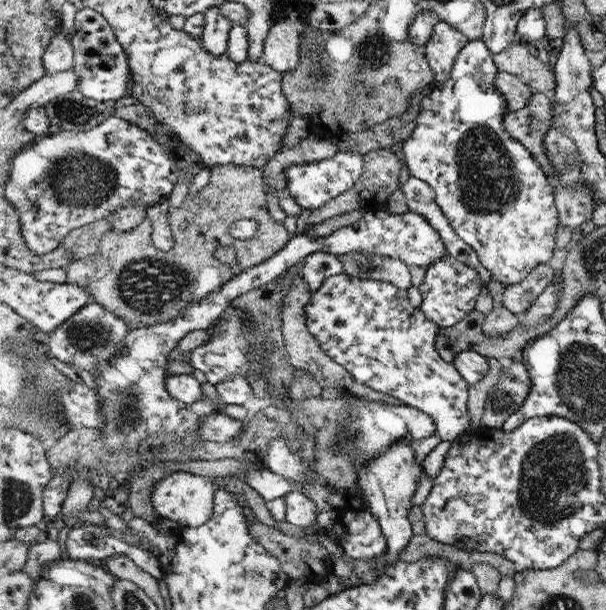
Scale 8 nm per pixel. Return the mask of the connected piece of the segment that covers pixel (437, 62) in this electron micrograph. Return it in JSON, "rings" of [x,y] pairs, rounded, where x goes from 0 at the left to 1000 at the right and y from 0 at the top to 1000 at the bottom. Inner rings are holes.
{"rings":[[[726,33],[716,43],[713,59],[700,72],[700,79],[723,138],[741,131],[752,95],[772,69],[771,59],[738,36]]]}

